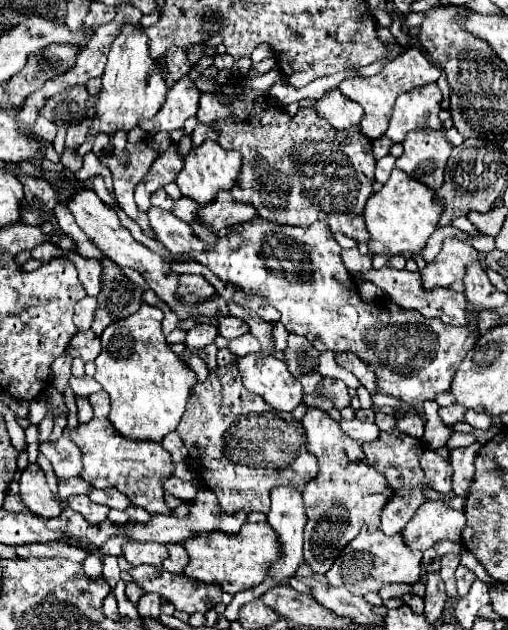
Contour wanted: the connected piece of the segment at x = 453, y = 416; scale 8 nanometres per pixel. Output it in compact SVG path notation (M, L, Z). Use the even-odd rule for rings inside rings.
M457 405L441 407L441 409L439 409L439 419L441 419L445 425L453 425L453 423L465 419L465 407L457 407Z

